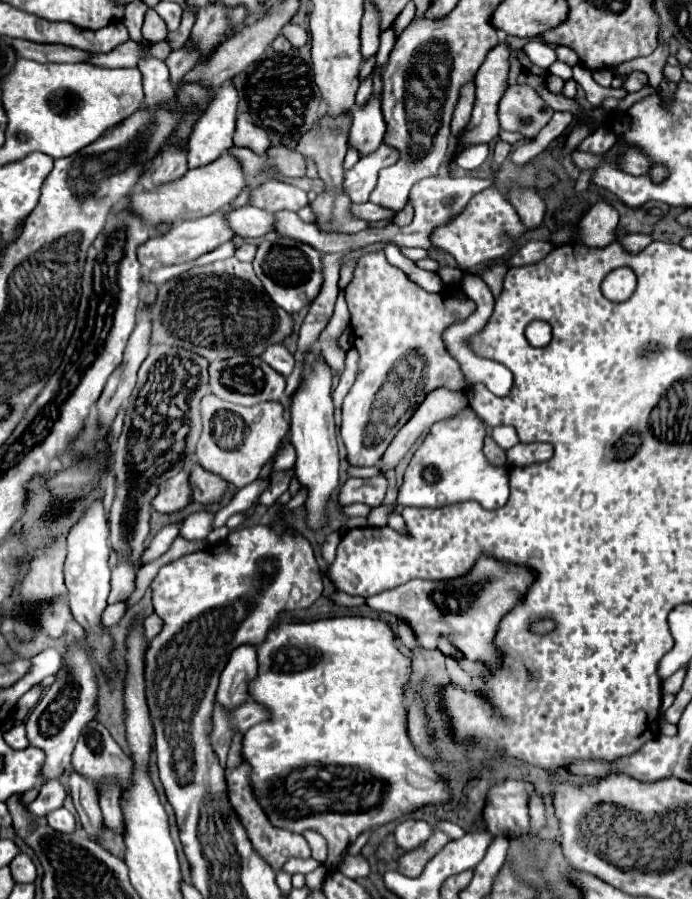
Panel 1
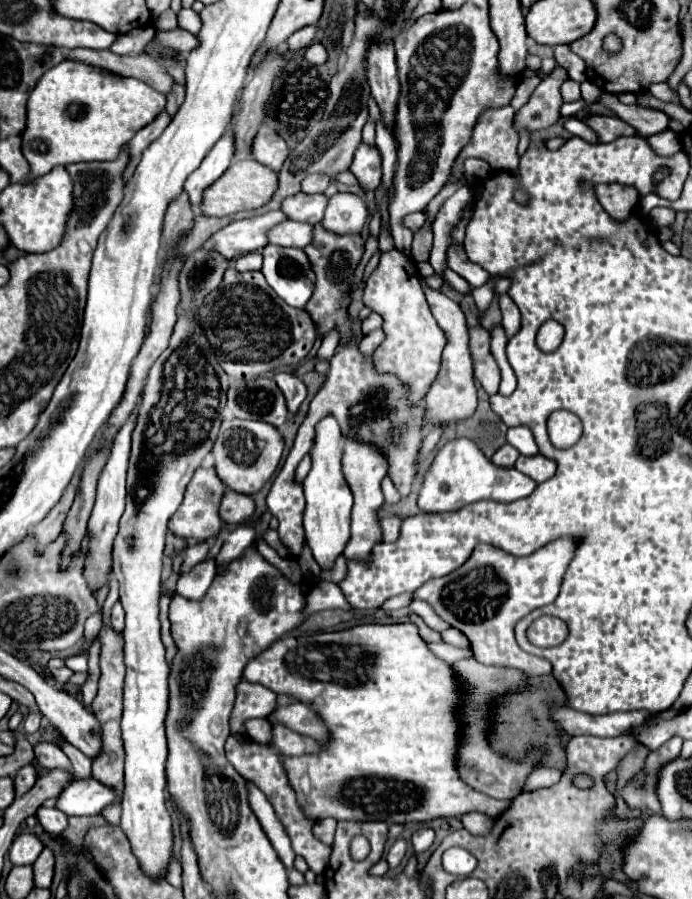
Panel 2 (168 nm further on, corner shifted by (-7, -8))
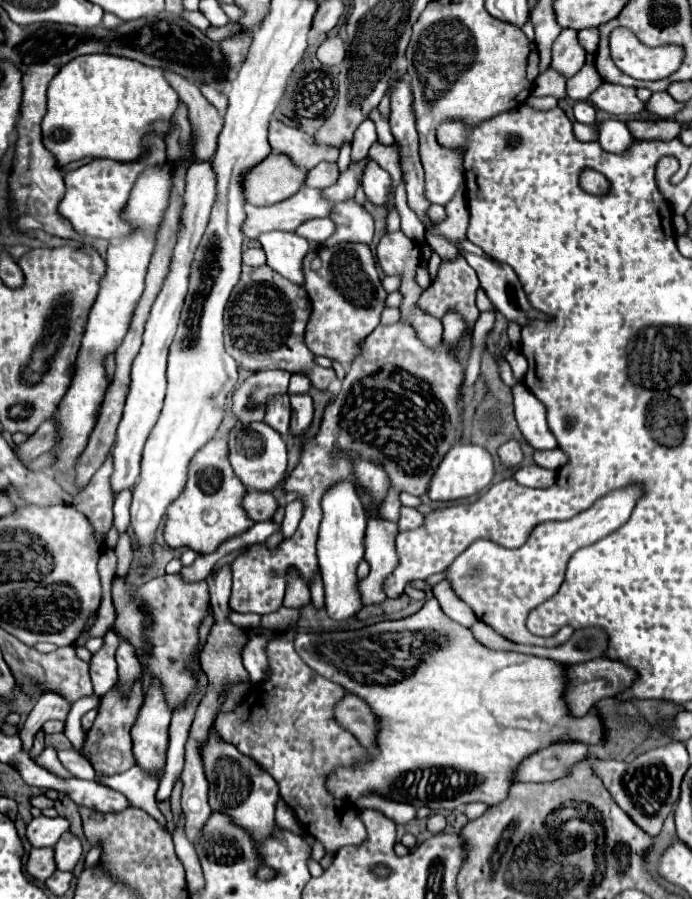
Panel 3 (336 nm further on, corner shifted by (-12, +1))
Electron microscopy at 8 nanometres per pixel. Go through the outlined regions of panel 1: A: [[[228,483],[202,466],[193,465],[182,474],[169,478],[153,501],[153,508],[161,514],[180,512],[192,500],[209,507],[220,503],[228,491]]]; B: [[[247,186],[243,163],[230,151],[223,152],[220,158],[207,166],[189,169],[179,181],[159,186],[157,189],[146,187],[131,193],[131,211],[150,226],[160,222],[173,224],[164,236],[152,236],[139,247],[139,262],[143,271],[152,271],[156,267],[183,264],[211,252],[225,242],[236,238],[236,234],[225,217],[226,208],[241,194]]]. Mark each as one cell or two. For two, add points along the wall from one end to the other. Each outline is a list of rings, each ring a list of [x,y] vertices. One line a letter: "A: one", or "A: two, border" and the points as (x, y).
A: two, border (190, 470), (189, 482), (193, 499)
B: two, border (223, 212), (220, 210), (213, 211), (207, 215), (184, 219), (173, 224)

